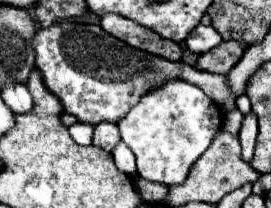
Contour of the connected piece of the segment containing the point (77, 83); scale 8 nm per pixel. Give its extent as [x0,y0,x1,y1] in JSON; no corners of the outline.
[30,22,236,126]

